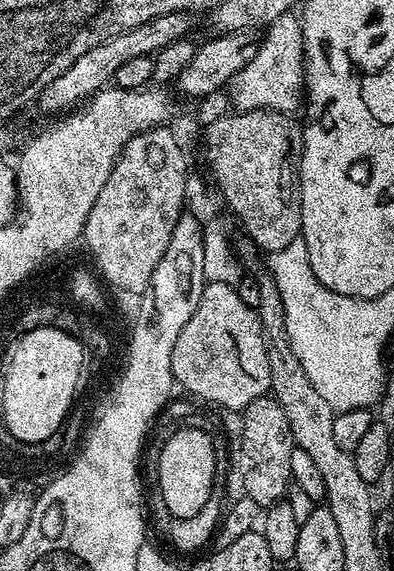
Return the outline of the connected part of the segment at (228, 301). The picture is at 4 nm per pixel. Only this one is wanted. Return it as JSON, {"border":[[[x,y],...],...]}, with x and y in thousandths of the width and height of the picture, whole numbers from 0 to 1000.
{"border":[[[520,494],[513,527],[503,527],[475,573],[452,583],[444,608],[444,669],[548,713],[609,723],[690,683],[665,562],[650,541],[604,520],[586,496]]]}

